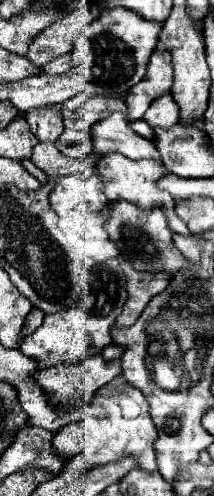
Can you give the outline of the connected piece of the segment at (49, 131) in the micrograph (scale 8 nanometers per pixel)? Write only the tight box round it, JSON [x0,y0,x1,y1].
[27,107,63,141]

